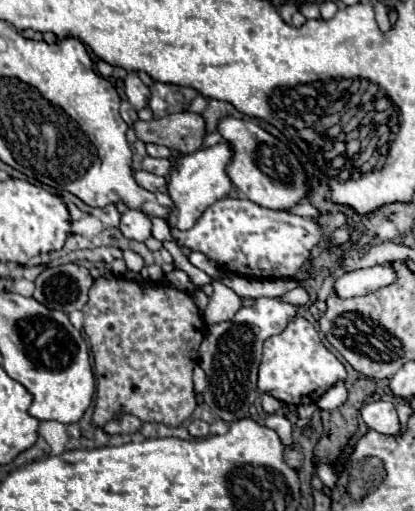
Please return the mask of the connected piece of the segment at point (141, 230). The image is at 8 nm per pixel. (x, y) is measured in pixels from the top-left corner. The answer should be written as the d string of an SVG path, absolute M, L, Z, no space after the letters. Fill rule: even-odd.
M127 210L121 216L119 230L129 240L145 242L151 236L151 220L143 212L139 212L139 210Z

